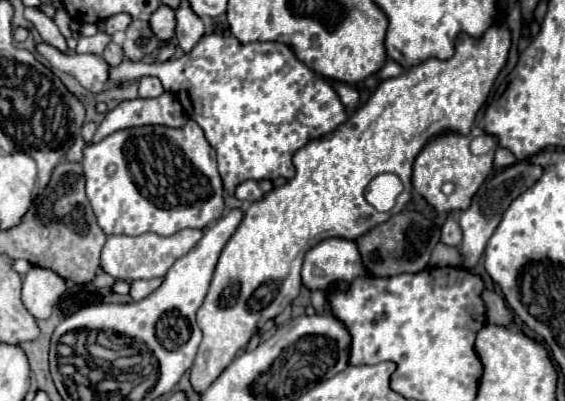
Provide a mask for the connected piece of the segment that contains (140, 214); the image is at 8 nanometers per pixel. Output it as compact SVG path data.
M189 119L179 129L165 125L145 125L117 131L101 139L101 143L85 147L81 165L85 171L87 199L105 235L173 235L187 227L205 229L215 223L225 209L223 181L217 171L215 151L209 147L209 143L205 143L205 135L193 119Z

